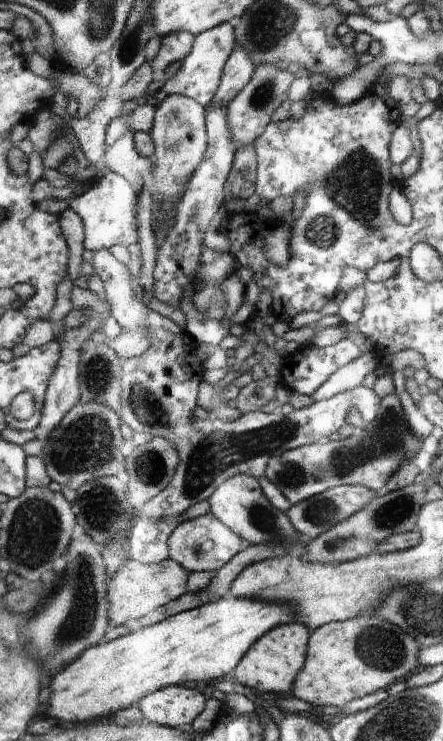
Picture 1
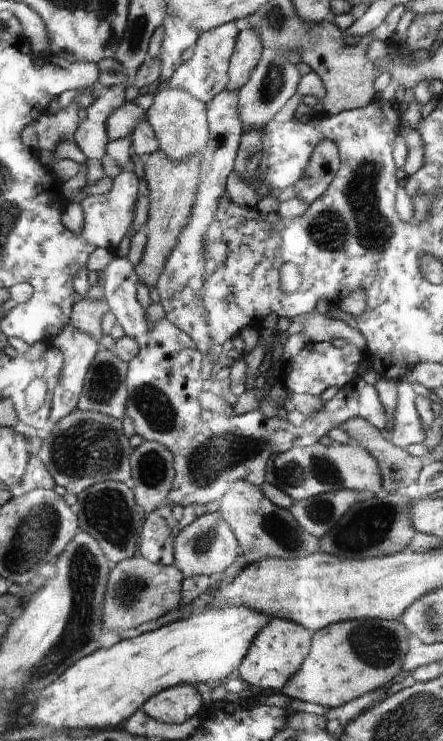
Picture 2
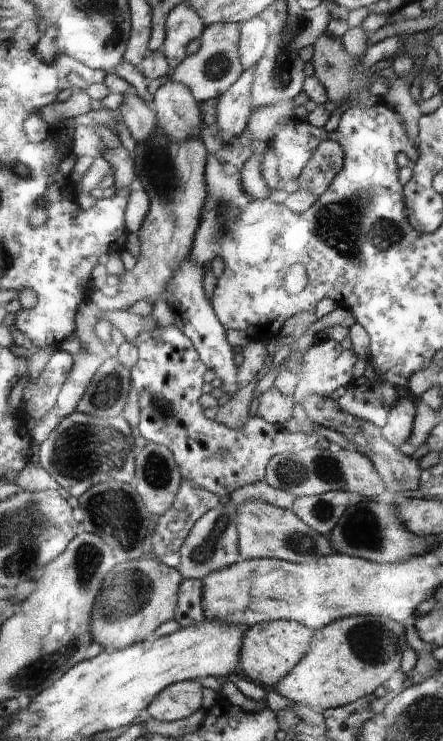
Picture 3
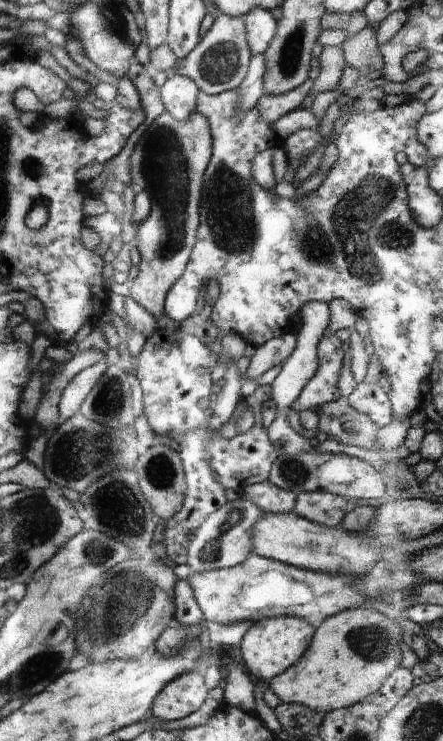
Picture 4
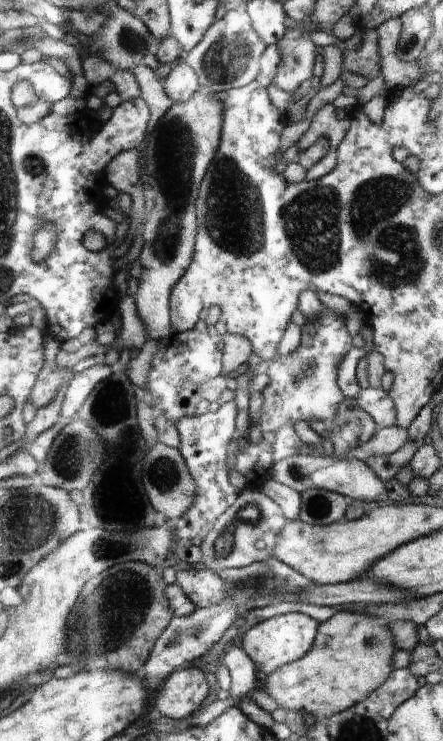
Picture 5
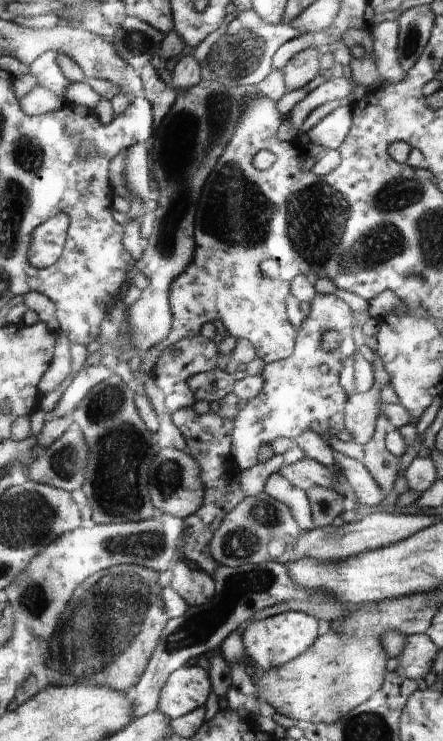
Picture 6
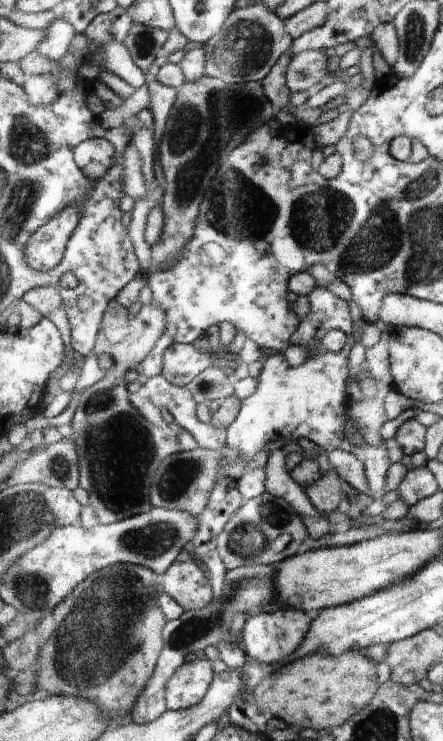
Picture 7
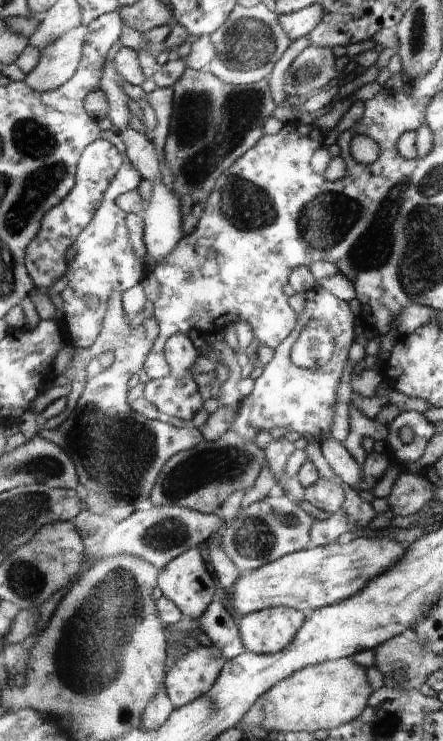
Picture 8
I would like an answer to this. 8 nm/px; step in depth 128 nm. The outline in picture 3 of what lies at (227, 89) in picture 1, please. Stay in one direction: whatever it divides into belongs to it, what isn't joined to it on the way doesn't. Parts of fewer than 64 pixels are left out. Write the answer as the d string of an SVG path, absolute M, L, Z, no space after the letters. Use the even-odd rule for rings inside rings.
M260 17L240 24L241 40L239 54L245 70L257 65L269 41L269 26Z

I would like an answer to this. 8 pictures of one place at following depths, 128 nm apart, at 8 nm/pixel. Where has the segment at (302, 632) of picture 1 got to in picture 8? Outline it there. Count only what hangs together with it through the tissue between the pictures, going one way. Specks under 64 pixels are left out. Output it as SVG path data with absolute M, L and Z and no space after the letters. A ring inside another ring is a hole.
M284 606L237 617L242 644L253 654L278 654L294 642L296 632L305 624L304 618L301 611Z

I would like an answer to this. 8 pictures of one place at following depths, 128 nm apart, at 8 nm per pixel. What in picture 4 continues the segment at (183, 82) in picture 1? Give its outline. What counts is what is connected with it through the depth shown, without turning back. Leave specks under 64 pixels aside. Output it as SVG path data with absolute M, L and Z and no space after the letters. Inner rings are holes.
M222 13L215 18L211 28L189 56L178 61L177 72L193 78L200 92L217 95L241 85L247 77L253 57L250 42L247 41L244 18Z

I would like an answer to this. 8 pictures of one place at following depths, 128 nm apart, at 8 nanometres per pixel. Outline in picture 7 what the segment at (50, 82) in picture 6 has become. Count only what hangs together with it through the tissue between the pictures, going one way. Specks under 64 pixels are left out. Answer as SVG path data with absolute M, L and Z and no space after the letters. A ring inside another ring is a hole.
M58 17L56 22L45 29L45 37L38 50L45 57L60 61L71 50L71 45L77 34L77 28L72 21Z

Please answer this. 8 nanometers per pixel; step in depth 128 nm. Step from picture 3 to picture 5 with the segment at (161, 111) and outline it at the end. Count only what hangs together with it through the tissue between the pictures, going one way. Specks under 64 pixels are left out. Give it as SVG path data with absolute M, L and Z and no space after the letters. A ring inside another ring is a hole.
M179 61L166 78L162 79L165 90L174 103L186 102L200 90L200 82L195 70L188 63Z

